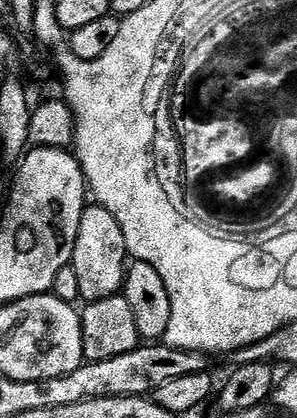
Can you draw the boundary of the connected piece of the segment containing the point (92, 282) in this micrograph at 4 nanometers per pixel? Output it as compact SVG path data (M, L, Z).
M85 206L70 264L70 271L76 274L76 287L84 301L105 299L117 294L124 286L125 266L126 248L118 221L114 221L105 207Z

